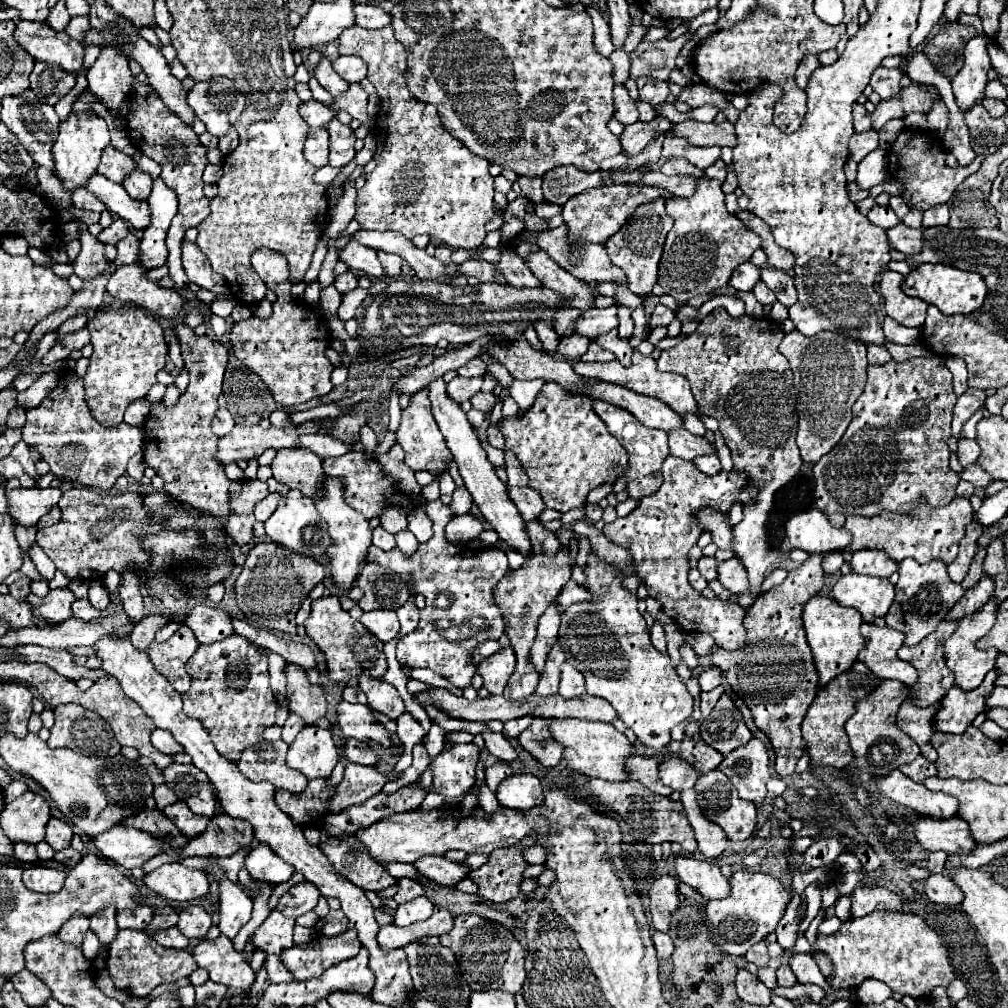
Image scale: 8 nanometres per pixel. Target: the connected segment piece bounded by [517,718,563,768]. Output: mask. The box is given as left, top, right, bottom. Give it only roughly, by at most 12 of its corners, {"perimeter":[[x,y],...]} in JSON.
{"perimeter":[[543,718],[519,734],[519,744],[545,768],[557,766],[563,746]]}

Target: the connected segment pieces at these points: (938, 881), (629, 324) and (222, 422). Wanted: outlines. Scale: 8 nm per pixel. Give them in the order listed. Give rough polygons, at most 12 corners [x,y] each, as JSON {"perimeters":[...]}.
{"perimeters":[[[931,874],[925,894],[931,902],[955,906],[963,902],[963,892],[953,878]],[[617,306],[621,338],[631,338],[635,324],[627,306]],[[229,410],[215,414],[211,428],[219,438],[229,434],[235,422]]]}

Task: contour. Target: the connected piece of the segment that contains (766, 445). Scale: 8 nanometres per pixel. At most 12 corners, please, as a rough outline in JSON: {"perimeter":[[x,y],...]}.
{"perimeter":[[715,308],[661,352],[757,498],[733,530],[755,602],[781,560],[777,490],[803,464],[777,322]]}

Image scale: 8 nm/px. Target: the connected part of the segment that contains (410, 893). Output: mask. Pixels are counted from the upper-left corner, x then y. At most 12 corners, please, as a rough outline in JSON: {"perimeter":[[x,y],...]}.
{"perimeter":[[401,878],[393,900],[403,904],[425,894],[417,880]]}

